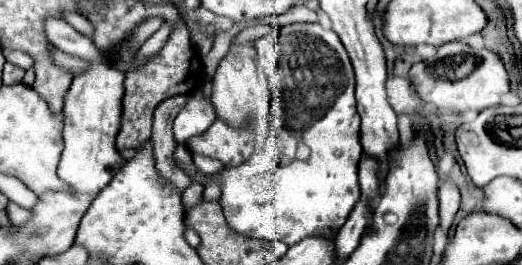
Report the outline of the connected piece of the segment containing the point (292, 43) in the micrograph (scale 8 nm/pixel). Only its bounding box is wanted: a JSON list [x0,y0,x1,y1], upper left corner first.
[219,24,363,246]

